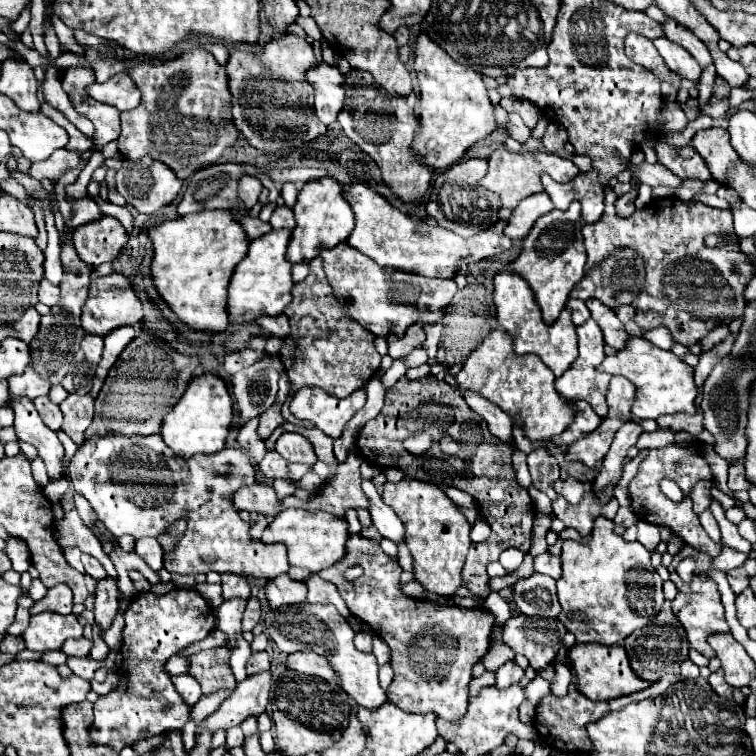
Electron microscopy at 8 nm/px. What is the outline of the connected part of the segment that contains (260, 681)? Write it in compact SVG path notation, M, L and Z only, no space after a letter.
M259 672L247 676L237 684L231 698L227 698L217 712L209 716L209 730L227 730L241 724L247 716L259 716L267 708L267 692L271 688L271 672Z

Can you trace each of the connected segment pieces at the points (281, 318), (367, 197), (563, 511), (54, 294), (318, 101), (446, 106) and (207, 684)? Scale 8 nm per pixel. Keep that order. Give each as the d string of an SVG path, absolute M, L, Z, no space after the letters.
M279 314L279 316L261 316L257 322L259 322L259 326L263 330L269 330L275 336L289 336L289 332L291 332L289 318L285 314Z
M353 184L349 190L345 190L345 198L351 204L357 220L355 230L347 238L347 244L355 250L361 250L365 256L373 258L381 266L417 272L423 276L455 278L461 258L469 258L469 262L479 262L511 248L511 240L503 234L503 220L491 224L473 238L461 238L447 228L427 226L425 222L415 220L365 184Z
M587 492L583 500L575 506L565 502L565 498L561 498L561 496L557 496L557 500L553 500L555 516L567 528L575 528L581 536L591 534L593 520L597 516L602 515L613 520L618 509L619 504L616 498L612 498L607 504L601 505L593 492Z
M41 280L41 286L39 286L39 302L47 304L47 306L55 306L57 300L59 300L59 286L53 286L51 282Z
M319 62L313 68L305 70L305 78L315 92L313 110L317 118L327 126L333 124L345 100L345 92L341 88L343 86L341 72L335 66L329 66L327 62Z
M421 32L415 40L413 70L421 94L421 130L417 140L413 140L413 150L425 156L427 166L443 170L453 166L469 146L497 130L495 106L489 100L483 74L471 66L455 62L435 40L427 36L427 32Z
M225 646L193 654L189 674L197 678L203 694L211 694L221 688L235 688L237 684L229 668L229 652Z

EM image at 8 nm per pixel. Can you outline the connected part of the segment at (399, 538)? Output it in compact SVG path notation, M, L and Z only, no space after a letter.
M363 480L363 490L367 494L367 498L371 500L369 512L371 512L371 520L375 524L375 528L379 530L379 534L387 540L391 540L393 544L405 544L405 526L401 524L399 516L381 500L379 492L375 490L371 480Z

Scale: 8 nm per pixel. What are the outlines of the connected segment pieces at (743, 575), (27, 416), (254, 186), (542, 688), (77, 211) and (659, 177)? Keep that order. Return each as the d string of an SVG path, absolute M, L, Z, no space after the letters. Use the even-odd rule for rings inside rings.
M741 566L739 570L727 572L727 580L729 580L731 590L733 590L735 594L741 594L741 592L749 586L749 578L751 578L751 574L745 570L745 566ZM735 572L737 572L737 574L735 574Z
M15 398L11 402L15 412L15 432L17 438L23 442L29 442L37 448L39 458L45 462L47 472L51 478L61 478L61 456L63 456L63 444L57 438L57 432L47 428L37 414L33 402L29 398Z
M243 176L241 178L239 194L241 194L241 200L245 202L245 208L253 208L257 204L261 190L263 190L263 184L259 178L255 178L255 176Z
M535 677L525 688L527 700L536 705L543 696L550 692L550 683L541 677Z
M91 196L79 198L75 204L71 204L71 208L73 208L73 218L69 222L69 228L75 228L79 224L87 224L87 222L97 220L97 218L103 216L101 206Z
M643 162L641 168L635 172L637 178L649 186L669 186L673 192L683 184L683 180L679 176L675 176L673 172L665 170L665 166L661 166L659 162L657 164L647 164Z

